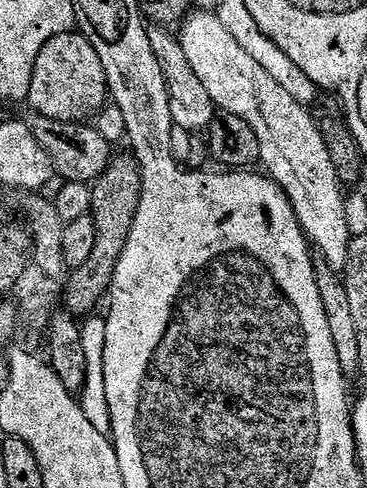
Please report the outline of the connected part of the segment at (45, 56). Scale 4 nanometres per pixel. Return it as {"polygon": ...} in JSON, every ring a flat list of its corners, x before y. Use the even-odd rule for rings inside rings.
{"polygon":[[73,30,55,35,42,46,35,60,31,75,30,94,27,105,35,115,53,118,64,124,81,123,90,120,109,101,110,93,106,72,98,52,86,37]]}

